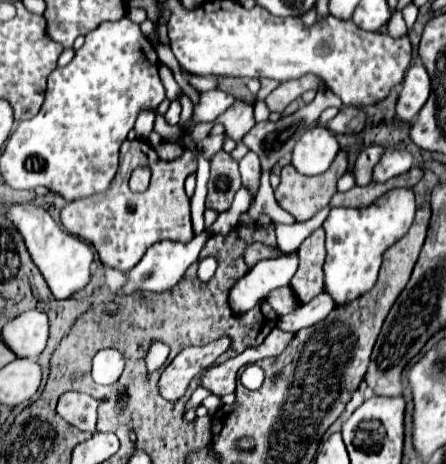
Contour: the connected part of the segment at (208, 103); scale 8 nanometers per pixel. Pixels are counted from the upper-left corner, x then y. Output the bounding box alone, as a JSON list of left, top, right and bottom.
[193,89,235,123]

